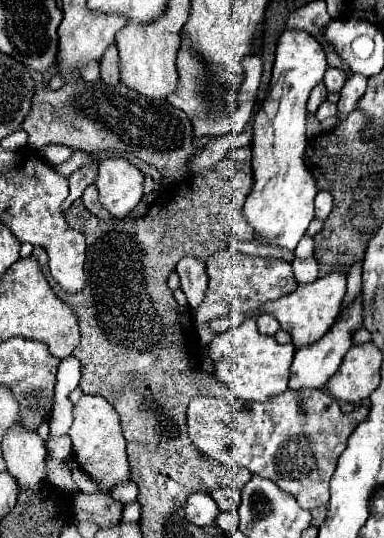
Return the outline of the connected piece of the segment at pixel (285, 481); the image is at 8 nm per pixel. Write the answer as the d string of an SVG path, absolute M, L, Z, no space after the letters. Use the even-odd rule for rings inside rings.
M302 388L302 390L286 390L266 402L240 400L240 398L226 400L226 398L196 396L188 404L186 424L188 424L188 438L194 442L194 446L204 456L208 456L220 464L226 464L226 466L248 468L252 474L268 478L280 490L292 494L296 498L296 502L300 504L300 508L314 510L318 506L328 504L330 478L336 470L336 462L346 448L348 436L366 418L368 418L368 408L364 408L364 406L356 408L352 414L344 414L340 410L338 402L334 400L334 396L330 396L328 392L316 390L316 388ZM190 434L220 434L220 436L202 440L202 436L190 436Z

